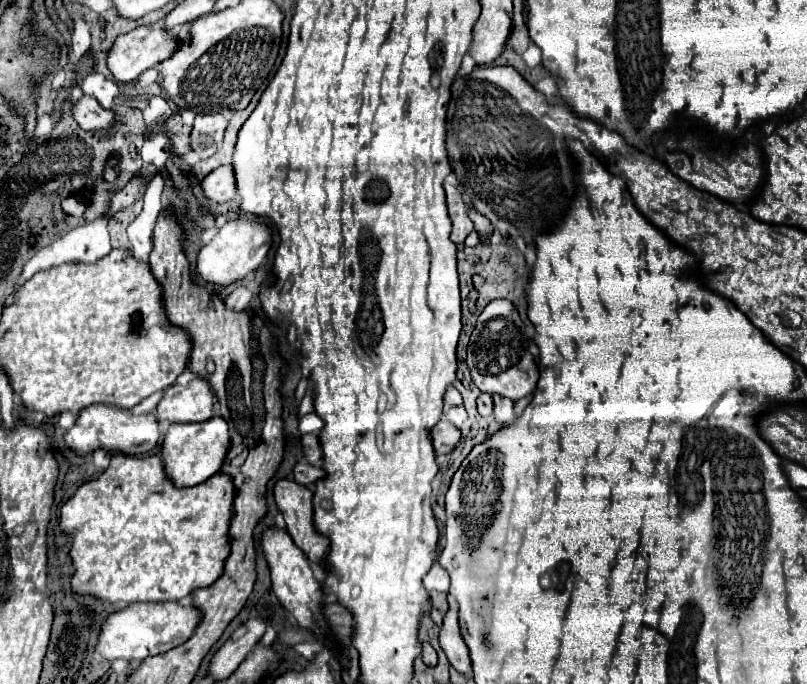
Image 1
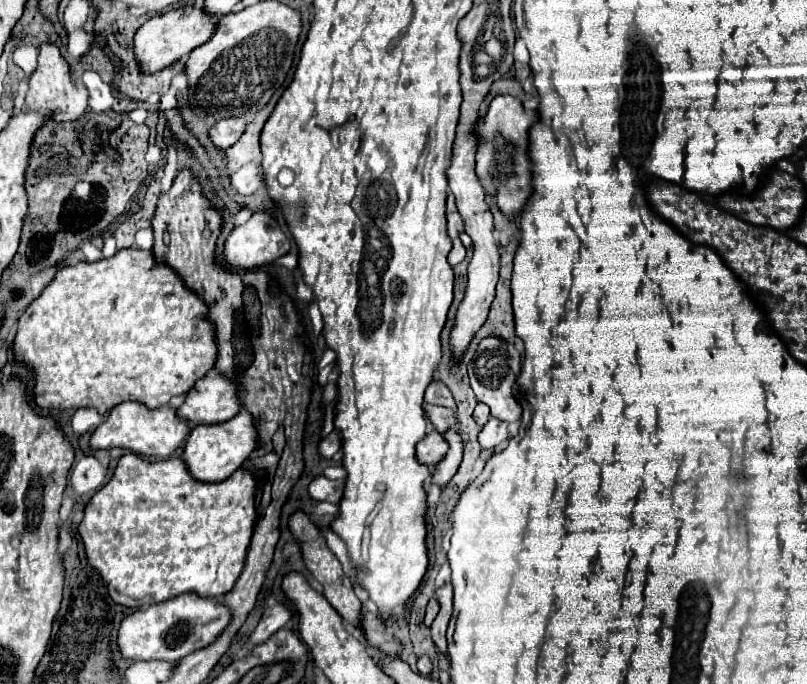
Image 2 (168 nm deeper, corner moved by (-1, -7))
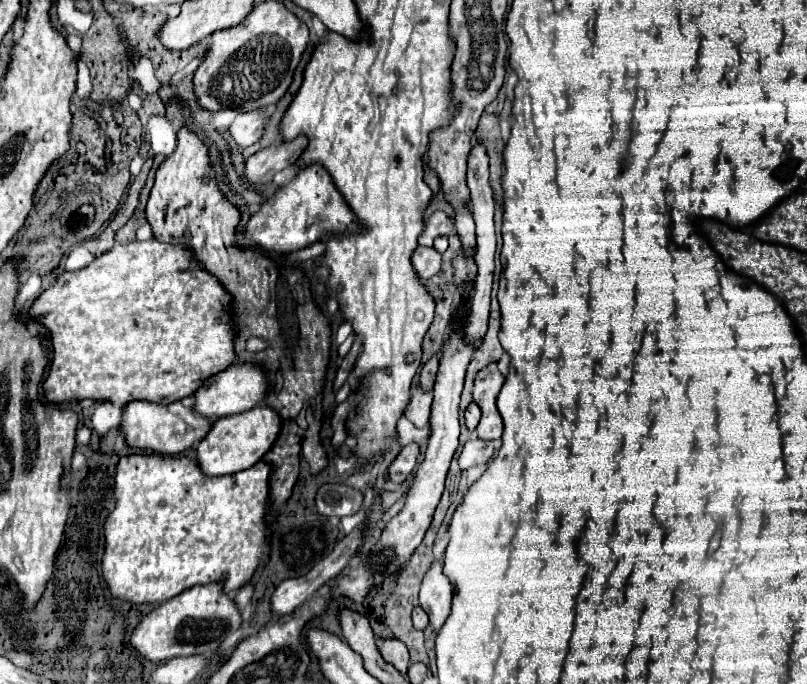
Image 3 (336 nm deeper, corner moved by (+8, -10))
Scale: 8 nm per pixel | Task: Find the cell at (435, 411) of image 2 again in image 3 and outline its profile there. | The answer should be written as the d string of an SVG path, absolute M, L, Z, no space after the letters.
M420 384L412 386L412 396L408 402L408 408L404 410L404 416L416 426L426 428L430 418L430 404L432 404L432 390L422 390Z

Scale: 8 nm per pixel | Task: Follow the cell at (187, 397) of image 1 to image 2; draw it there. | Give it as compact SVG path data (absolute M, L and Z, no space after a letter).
M203 377L185 395L183 405L177 409L177 417L191 425L213 425L235 417L237 385L227 377Z

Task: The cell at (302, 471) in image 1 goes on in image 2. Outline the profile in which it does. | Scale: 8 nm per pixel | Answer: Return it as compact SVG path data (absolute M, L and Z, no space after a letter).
M323 475L315 477L311 483L309 483L309 495L311 499L317 499L317 501L329 501L329 503L339 503L341 497L343 497L343 487L345 487L345 481L343 479L337 479L337 481L331 481Z

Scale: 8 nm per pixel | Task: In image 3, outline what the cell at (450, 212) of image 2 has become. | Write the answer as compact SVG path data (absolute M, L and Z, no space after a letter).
M438 210L426 222L426 228L420 234L420 238L418 238L418 244L420 246L432 246L432 242L434 242L436 236L448 236L450 230L452 230L452 220L444 212Z

